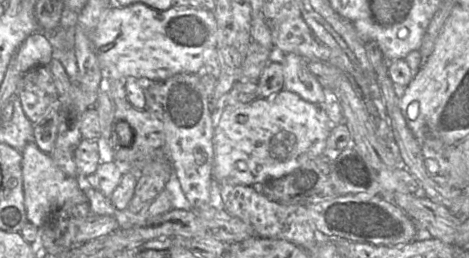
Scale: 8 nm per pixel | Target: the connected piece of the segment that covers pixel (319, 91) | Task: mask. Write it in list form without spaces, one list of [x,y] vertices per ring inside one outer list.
[[[275,48],[271,52],[273,60],[279,60],[283,65],[284,90],[294,92],[313,104],[323,105],[326,102],[328,92],[309,71],[308,60],[294,53],[280,54]]]

